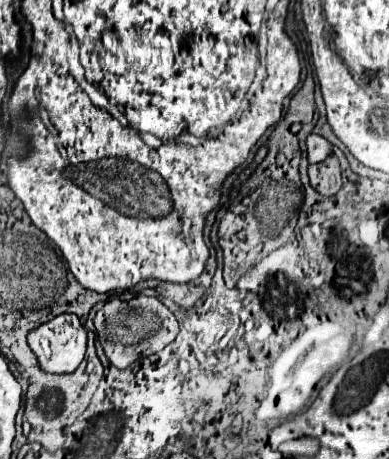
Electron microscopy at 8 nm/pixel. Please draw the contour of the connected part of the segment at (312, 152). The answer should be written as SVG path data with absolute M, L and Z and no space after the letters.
M309 134L307 138L307 152L309 152L309 162L323 162L333 152L333 144L321 136L321 134Z

